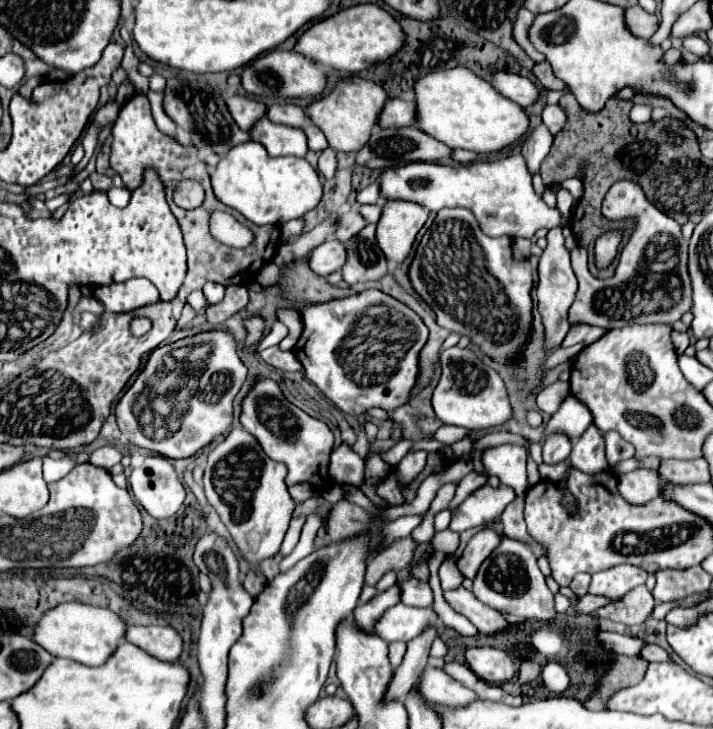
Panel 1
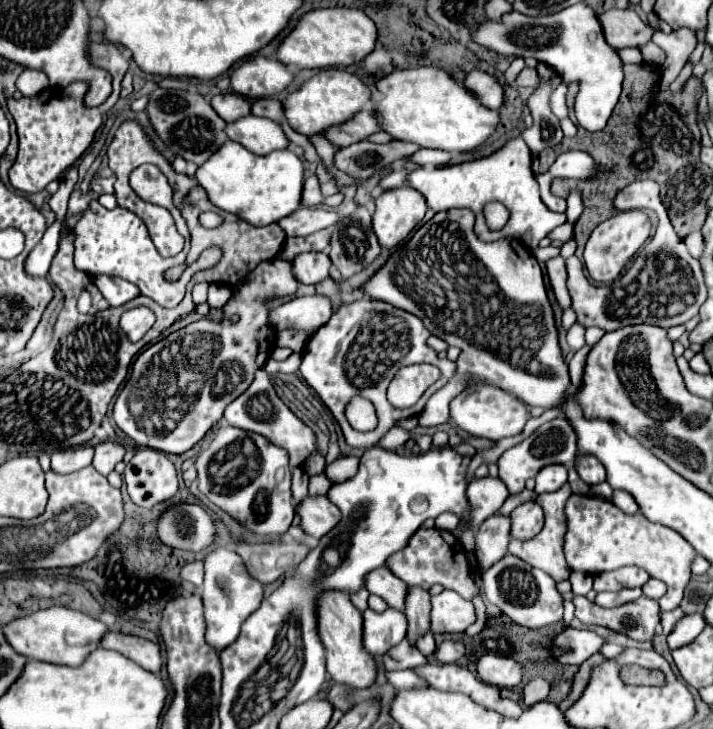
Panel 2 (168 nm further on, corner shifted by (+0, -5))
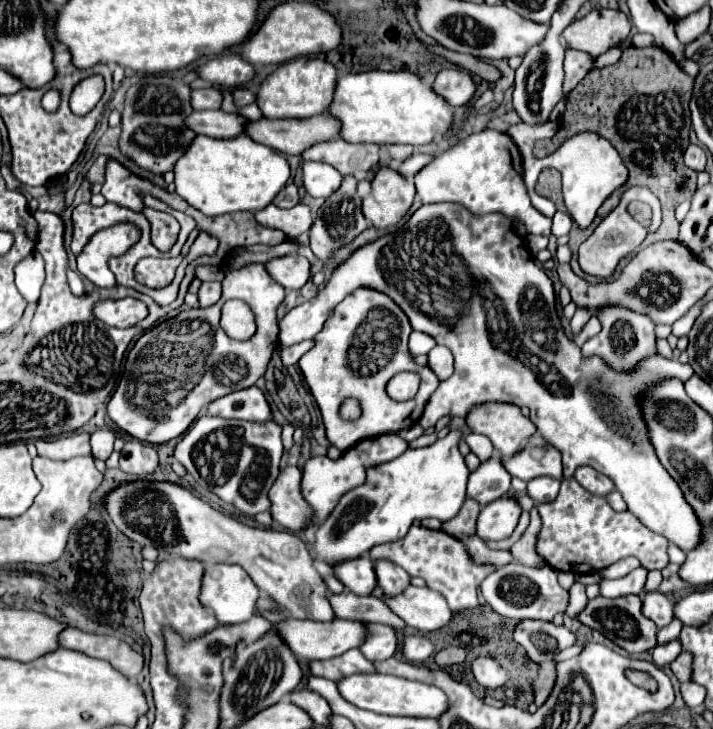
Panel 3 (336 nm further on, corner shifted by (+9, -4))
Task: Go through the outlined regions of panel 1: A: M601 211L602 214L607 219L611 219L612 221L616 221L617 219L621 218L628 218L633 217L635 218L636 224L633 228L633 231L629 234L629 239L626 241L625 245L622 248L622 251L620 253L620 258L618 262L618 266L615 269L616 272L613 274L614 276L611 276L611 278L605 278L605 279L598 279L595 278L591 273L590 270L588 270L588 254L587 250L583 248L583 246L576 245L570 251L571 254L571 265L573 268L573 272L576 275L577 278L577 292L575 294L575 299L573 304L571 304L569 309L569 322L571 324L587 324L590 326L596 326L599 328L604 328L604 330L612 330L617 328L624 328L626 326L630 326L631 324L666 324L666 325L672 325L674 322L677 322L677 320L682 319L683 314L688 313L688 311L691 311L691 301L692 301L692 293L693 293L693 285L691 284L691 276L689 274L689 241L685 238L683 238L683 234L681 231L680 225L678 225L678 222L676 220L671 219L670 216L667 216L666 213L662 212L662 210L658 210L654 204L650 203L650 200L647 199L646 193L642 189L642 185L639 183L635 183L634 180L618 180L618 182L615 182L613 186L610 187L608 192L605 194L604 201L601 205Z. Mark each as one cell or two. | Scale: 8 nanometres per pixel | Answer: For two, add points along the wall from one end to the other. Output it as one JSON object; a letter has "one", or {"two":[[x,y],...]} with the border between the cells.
{"A":"one"}

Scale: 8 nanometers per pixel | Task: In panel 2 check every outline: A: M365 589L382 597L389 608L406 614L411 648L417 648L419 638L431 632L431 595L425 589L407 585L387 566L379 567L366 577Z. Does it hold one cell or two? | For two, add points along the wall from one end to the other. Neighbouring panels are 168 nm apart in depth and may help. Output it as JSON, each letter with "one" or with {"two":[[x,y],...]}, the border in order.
{"A":{"two":[[409,586],[405,599],[404,611]]}}

